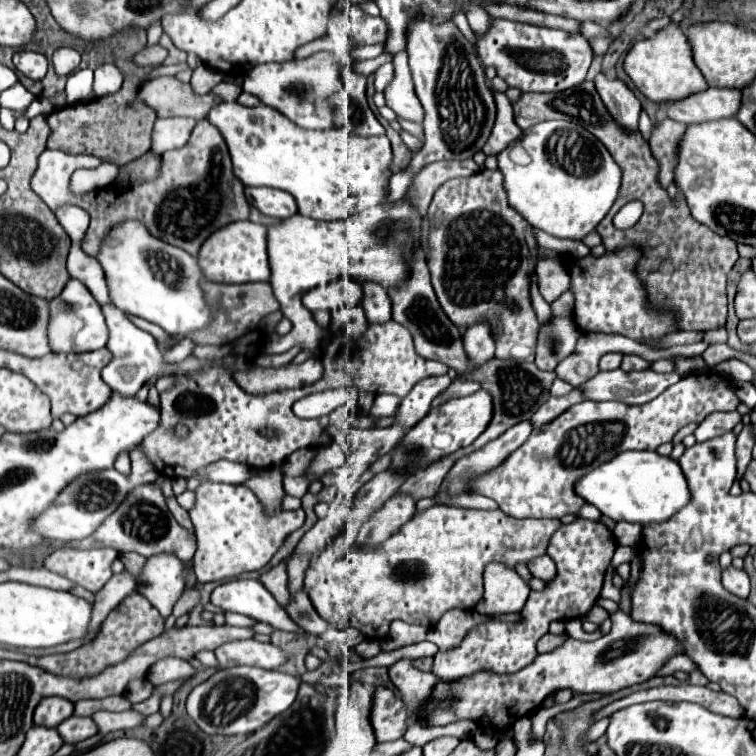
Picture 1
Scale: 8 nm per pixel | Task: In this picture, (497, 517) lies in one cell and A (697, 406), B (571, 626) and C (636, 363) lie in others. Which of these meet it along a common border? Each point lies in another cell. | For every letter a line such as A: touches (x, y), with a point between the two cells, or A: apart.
A: touches (526, 517)
B: apart
C: apart

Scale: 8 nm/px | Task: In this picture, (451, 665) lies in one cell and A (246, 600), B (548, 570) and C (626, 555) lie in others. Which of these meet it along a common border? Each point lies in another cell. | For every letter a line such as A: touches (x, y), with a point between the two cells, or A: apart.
A: apart
B: touches (554, 565)
C: touches (613, 555)

